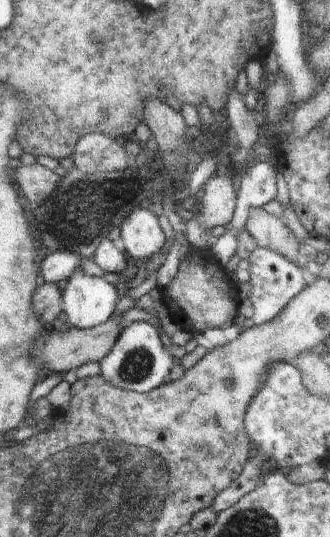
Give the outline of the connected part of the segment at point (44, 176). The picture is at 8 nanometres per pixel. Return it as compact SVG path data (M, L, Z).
M39 163L21 164L16 170L16 184L20 186L22 196L38 207L51 196L58 187L61 177Z

